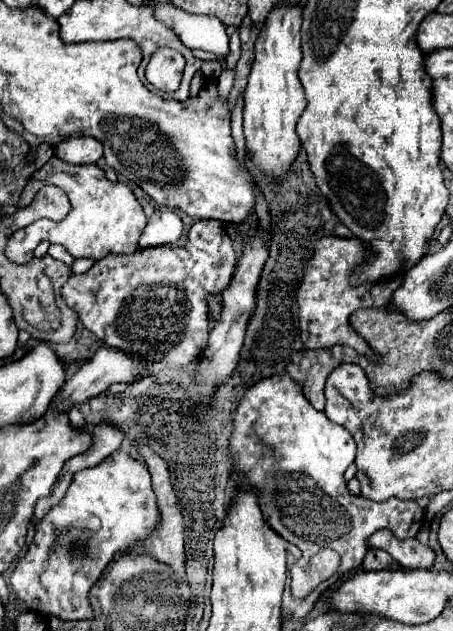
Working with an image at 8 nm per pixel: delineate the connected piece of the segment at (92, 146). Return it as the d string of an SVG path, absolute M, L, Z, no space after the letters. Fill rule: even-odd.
M70 137L56 147L56 157L68 163L96 163L102 157L102 143L92 137Z

